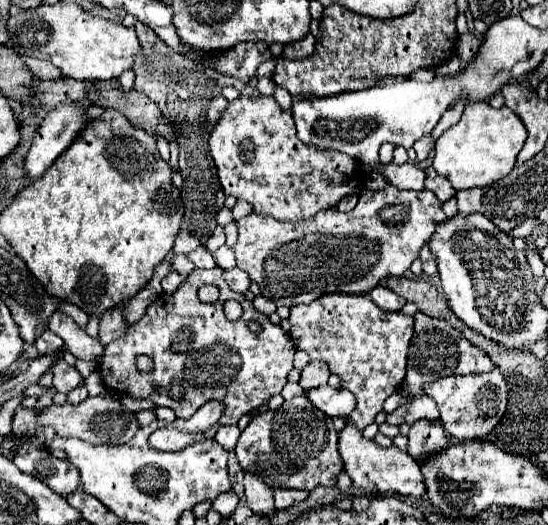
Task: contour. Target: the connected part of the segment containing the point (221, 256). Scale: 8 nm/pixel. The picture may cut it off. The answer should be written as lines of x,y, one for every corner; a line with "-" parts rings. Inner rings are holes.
227,245
219,247
213,257
215,257
215,263
217,263
221,269
233,269
233,267
237,265
237,263
235,263
235,253
233,253
233,249
227,247

